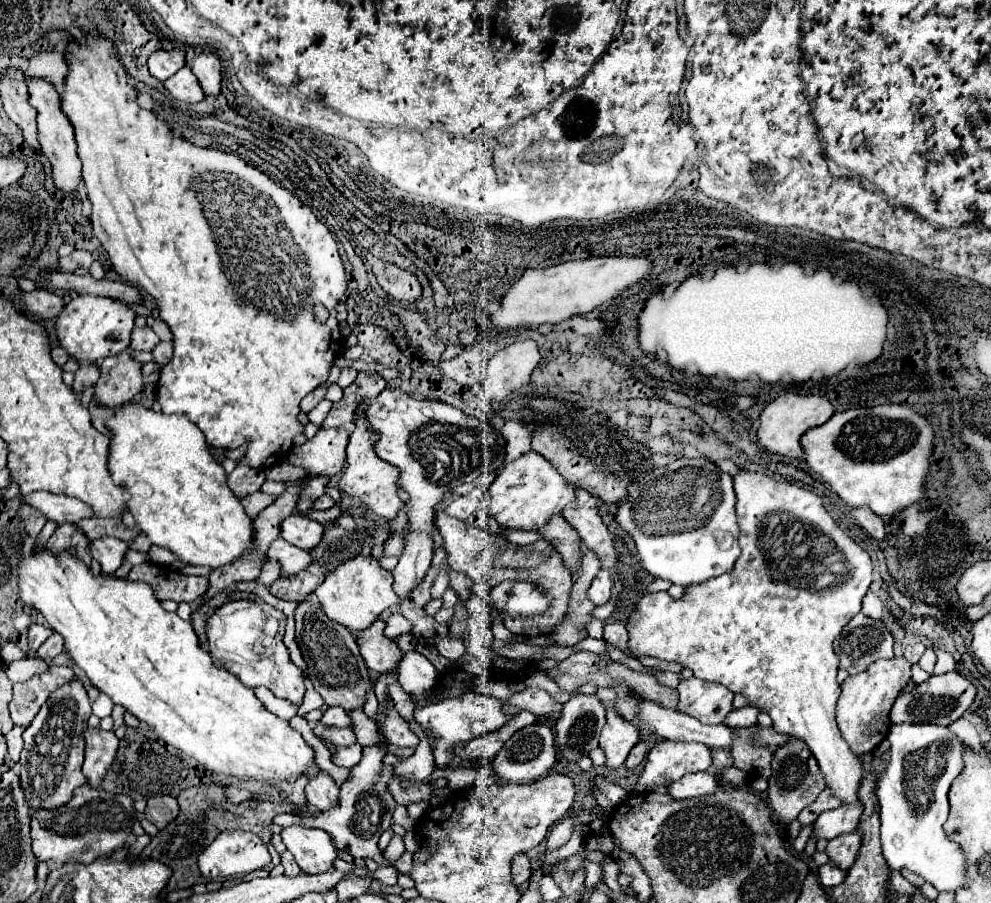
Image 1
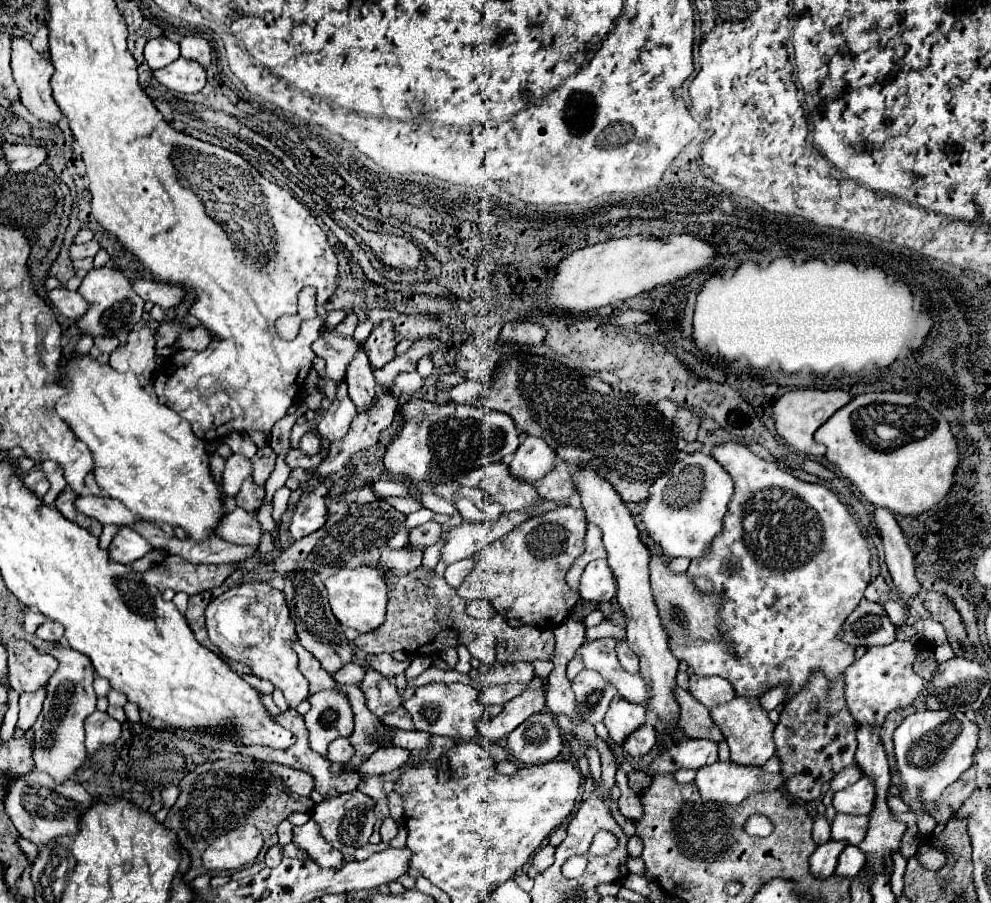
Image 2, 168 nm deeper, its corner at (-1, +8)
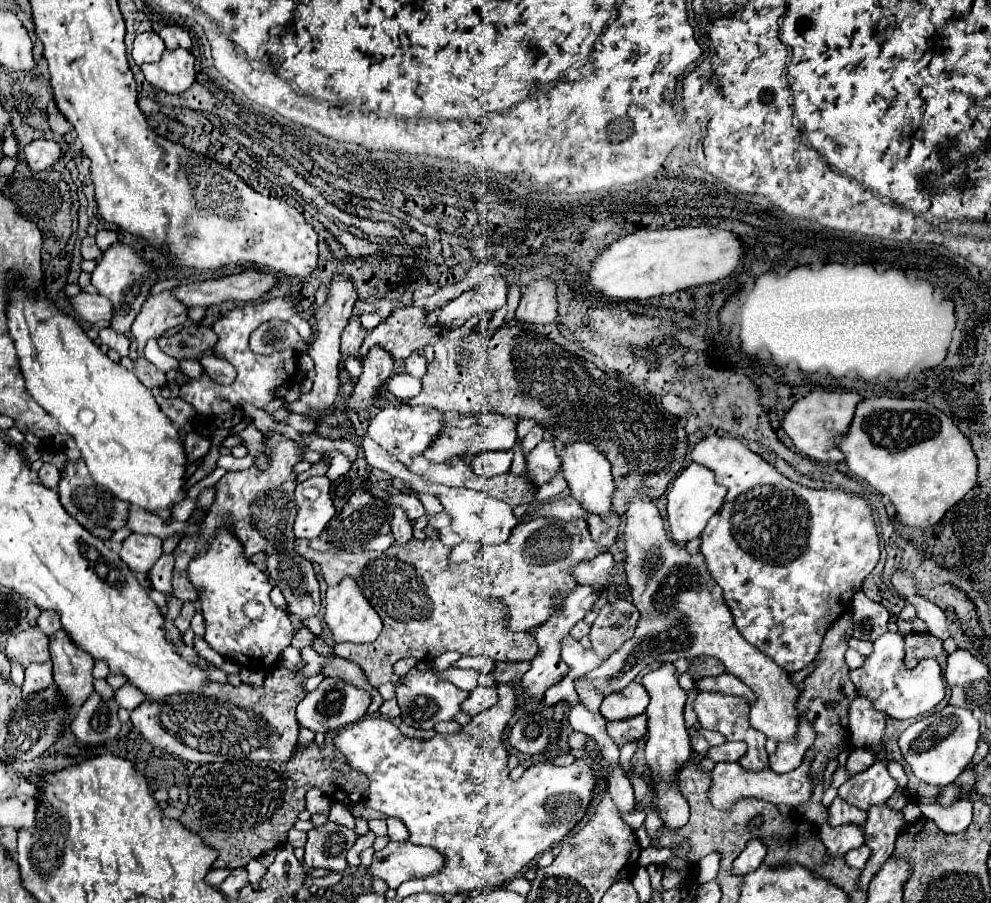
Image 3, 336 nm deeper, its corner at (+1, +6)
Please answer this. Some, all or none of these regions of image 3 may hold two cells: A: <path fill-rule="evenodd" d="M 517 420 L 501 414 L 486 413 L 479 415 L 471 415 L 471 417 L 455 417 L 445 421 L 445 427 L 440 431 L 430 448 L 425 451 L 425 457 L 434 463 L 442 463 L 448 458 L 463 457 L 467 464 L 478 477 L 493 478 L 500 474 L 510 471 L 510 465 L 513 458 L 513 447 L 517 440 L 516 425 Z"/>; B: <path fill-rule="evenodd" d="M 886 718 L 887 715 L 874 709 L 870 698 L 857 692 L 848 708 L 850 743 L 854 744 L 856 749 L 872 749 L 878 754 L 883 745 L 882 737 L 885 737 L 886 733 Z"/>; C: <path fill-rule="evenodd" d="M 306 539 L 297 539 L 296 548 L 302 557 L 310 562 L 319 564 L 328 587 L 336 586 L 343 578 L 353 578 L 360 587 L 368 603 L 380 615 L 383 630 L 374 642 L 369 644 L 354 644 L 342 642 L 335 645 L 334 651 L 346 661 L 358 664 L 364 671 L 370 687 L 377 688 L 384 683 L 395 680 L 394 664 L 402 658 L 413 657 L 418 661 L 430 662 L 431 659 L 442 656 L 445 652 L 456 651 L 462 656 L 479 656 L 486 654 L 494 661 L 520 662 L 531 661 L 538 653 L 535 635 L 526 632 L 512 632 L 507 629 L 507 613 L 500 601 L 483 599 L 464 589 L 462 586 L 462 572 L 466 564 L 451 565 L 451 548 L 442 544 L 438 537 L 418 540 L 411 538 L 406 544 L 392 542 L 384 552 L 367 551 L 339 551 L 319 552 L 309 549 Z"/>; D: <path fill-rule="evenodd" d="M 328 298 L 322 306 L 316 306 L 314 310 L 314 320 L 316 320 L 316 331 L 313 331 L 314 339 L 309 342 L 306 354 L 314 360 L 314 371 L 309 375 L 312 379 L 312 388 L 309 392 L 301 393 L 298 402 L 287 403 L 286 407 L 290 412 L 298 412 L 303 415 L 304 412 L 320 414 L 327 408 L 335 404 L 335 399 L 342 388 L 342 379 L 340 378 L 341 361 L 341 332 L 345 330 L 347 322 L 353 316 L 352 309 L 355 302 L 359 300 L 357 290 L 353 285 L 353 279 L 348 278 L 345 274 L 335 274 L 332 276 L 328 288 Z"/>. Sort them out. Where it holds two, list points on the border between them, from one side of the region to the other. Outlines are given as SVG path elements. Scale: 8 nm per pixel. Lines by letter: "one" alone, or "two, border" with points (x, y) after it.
A: two, border (511, 449), (486, 449), (478, 453), (470, 464)
B: one
C: one
D: one

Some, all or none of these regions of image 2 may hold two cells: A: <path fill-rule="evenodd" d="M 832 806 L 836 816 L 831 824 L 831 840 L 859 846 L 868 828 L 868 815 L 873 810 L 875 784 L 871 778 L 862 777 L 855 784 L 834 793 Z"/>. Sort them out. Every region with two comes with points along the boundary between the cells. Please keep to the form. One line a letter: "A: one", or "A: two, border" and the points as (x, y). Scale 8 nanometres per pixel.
A: two, border (836, 813), (852, 815), (867, 815)

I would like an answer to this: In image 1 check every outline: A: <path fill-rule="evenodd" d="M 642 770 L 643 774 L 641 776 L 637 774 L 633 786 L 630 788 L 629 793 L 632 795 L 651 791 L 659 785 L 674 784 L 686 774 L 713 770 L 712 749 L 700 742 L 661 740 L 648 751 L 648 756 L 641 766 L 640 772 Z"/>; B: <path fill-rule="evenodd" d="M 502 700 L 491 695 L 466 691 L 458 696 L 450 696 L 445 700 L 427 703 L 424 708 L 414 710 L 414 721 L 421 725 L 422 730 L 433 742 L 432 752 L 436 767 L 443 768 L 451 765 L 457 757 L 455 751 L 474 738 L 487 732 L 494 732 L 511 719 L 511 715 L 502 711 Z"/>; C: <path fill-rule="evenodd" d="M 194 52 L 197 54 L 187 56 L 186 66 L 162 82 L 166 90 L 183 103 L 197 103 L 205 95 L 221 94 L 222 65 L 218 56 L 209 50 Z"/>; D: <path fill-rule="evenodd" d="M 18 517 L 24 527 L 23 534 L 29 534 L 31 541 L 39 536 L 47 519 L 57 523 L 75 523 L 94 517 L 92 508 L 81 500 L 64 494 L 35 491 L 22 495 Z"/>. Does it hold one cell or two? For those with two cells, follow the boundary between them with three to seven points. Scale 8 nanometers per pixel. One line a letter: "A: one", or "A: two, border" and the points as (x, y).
A: one
B: one
C: two, border (186, 64), (196, 79), (205, 94)
D: two, border (22, 503), (28, 503), (36, 507), (48, 518)

